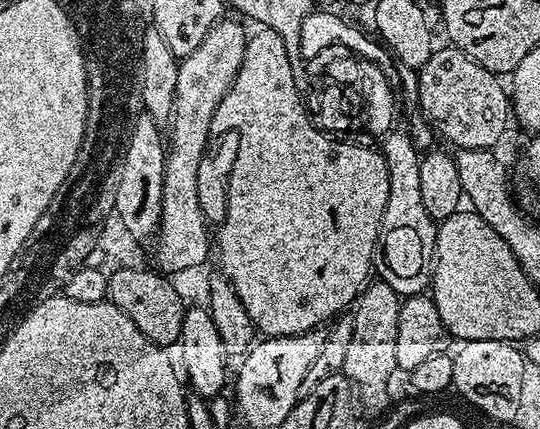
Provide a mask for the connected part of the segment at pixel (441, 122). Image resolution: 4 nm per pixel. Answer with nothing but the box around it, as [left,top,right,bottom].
[417,46,512,149]

